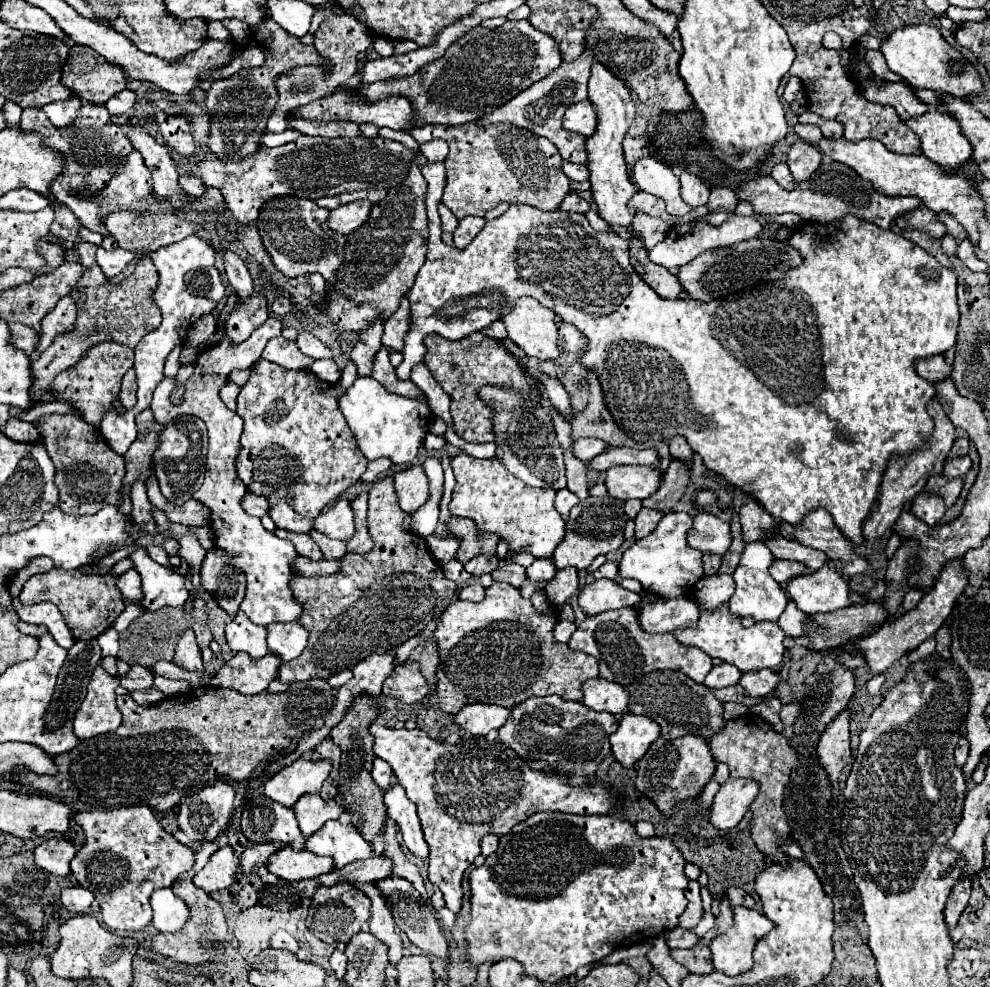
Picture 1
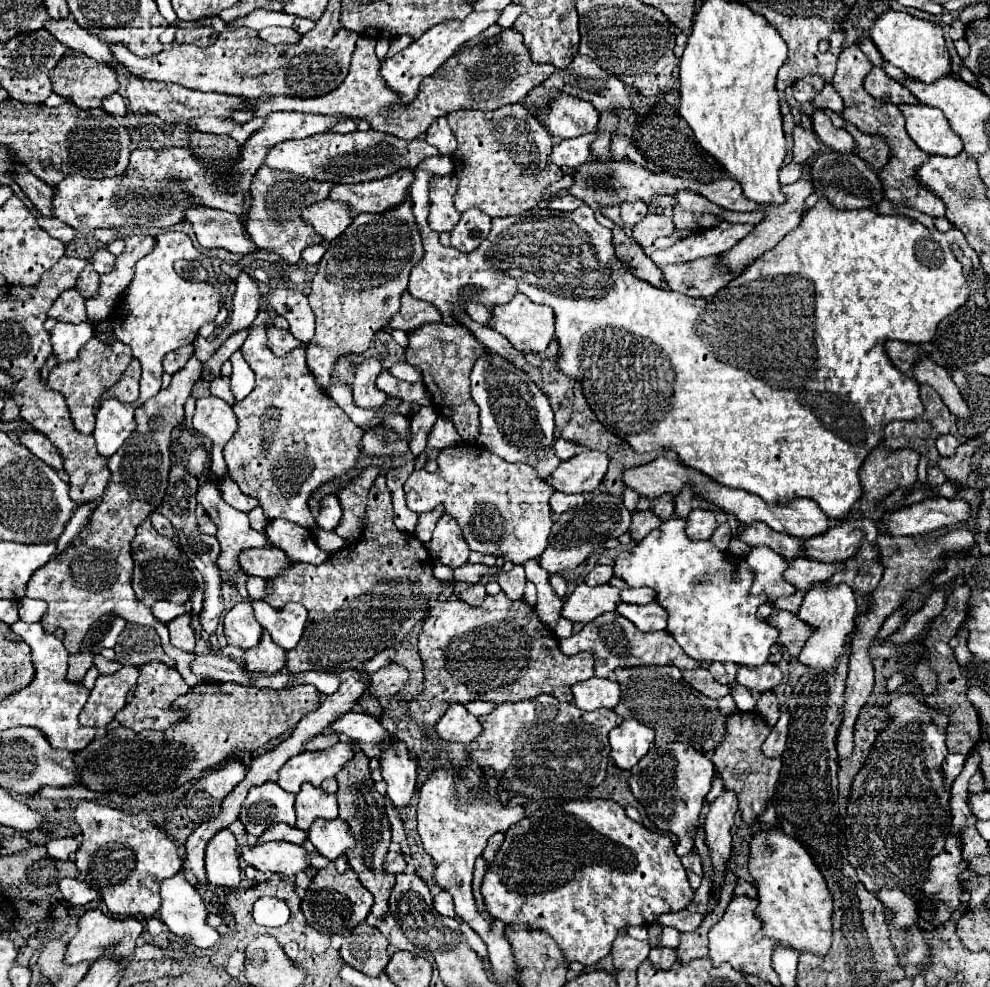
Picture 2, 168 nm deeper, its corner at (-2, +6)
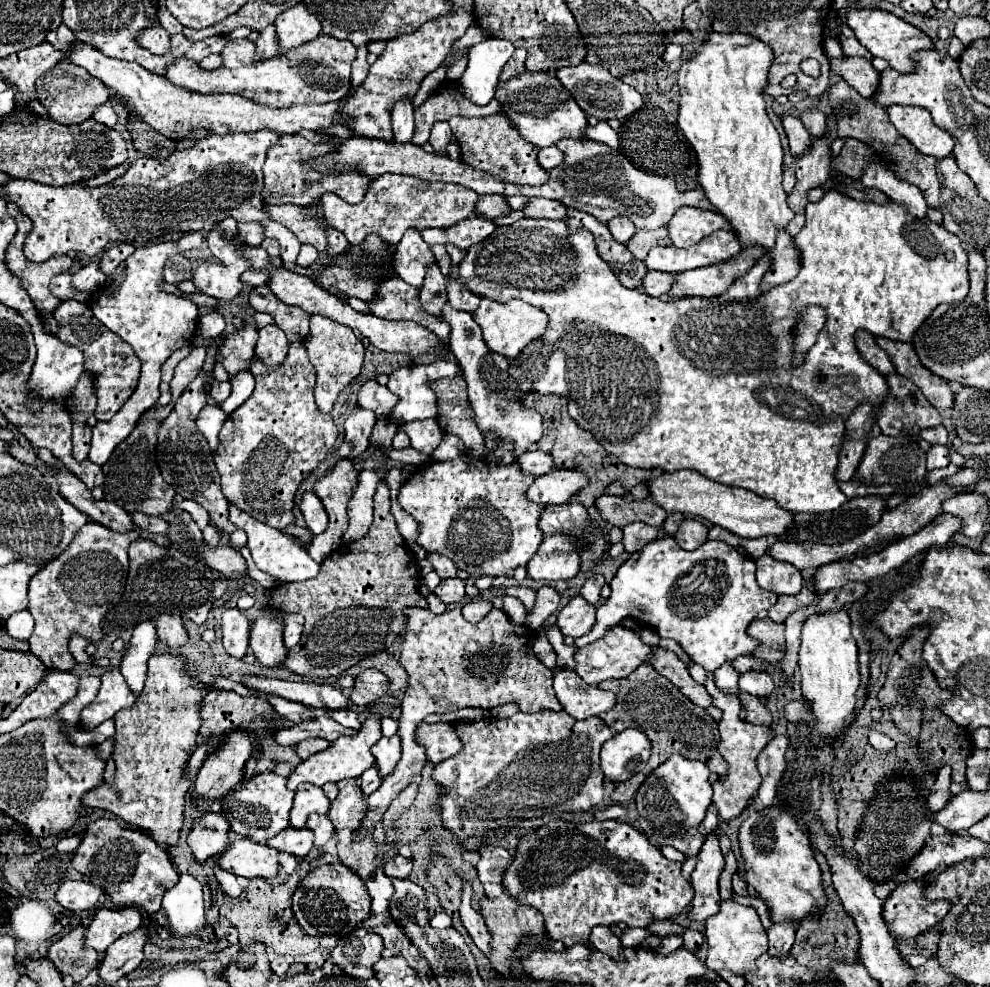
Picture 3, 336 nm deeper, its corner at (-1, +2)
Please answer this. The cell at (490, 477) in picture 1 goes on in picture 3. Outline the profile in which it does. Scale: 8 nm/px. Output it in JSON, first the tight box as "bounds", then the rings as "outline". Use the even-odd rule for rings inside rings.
{"bounds":[399,452,545,576],"outline":[[[463,452],[455,460],[425,464],[415,470],[399,490],[399,504],[419,522],[419,544],[427,552],[449,556],[461,570],[467,570],[471,576],[509,576],[515,568],[527,566],[543,540],[539,518],[545,506],[527,498],[527,490],[533,482],[535,476],[523,474],[517,462],[503,466],[485,458],[471,458],[469,452]]]}

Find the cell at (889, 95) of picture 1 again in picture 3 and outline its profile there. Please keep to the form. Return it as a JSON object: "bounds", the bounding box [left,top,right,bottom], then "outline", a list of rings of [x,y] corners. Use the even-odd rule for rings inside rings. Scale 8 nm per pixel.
{"bounds":[831,58,881,98],"outline":[[[841,58],[831,60],[831,70],[835,70],[841,78],[845,78],[861,96],[873,98],[879,90],[881,76],[865,58]]]}

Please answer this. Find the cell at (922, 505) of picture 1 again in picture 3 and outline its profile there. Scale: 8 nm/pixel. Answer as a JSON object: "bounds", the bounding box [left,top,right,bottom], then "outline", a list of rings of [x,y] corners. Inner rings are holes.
{"bounds":[927,446,949,472],"outline":[[[931,446],[927,452],[927,472],[935,468],[945,468],[949,464],[949,448],[947,446]]]}

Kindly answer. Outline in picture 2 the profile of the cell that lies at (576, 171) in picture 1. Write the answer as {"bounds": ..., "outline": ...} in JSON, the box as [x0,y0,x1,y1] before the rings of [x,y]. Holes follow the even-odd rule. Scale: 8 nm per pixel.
{"bounds":[552,132,596,170],"outline":[[[596,132],[586,134],[586,136],[578,136],[574,140],[560,140],[558,144],[554,144],[552,148],[552,162],[564,170],[572,170],[584,162],[588,162],[590,158],[590,142],[594,142]]]}

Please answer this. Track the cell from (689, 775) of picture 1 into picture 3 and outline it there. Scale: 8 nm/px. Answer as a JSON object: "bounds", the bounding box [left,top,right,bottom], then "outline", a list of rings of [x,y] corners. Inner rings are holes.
{"bounds":[635,754,711,858],"outline":[[[673,754],[669,760],[659,764],[637,788],[635,802],[639,824],[651,844],[673,846],[687,858],[699,854],[705,840],[699,832],[699,824],[703,822],[707,806],[711,804],[711,782],[705,762],[687,760],[681,754]]]}

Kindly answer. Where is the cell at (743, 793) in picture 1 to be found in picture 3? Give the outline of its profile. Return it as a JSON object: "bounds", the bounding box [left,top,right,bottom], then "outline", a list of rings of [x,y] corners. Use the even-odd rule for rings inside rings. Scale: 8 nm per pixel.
{"bounds":[689,828,725,920],"outline":[[[717,828],[707,834],[703,848],[697,854],[697,868],[691,874],[691,886],[695,890],[695,898],[689,908],[691,920],[707,920],[719,912],[719,876],[725,866],[719,840],[721,830]]]}

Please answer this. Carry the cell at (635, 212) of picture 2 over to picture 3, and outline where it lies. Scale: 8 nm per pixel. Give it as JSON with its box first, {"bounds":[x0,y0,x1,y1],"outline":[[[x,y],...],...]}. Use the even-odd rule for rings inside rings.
{"bounds":[607,216,637,244],"outline":[[[617,216],[617,218],[609,220],[607,226],[609,226],[613,238],[615,238],[617,242],[621,242],[621,244],[627,244],[627,240],[637,232],[635,224],[633,224],[627,216]]]}

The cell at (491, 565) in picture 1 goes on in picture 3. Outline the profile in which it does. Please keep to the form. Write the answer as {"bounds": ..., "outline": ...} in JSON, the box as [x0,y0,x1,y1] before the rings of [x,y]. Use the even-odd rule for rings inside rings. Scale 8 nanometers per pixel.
{"bounds":[435,578,465,604],"outline":[[[449,578],[449,580],[443,580],[437,588],[435,588],[435,594],[451,604],[451,602],[461,602],[465,598],[465,582],[461,578]]]}

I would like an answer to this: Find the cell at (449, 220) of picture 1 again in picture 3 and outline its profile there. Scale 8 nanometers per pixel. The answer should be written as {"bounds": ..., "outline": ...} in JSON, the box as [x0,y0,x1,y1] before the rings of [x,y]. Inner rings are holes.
{"bounds":[321,174,479,244],"outline":[[[381,174],[375,178],[359,204],[347,204],[337,194],[325,194],[321,198],[325,218],[331,226],[341,230],[351,244],[363,242],[369,232],[381,234],[385,242],[397,244],[407,228],[449,228],[473,214],[475,202],[479,194],[459,186],[459,184],[445,184],[445,182],[427,182],[419,176],[405,176],[405,174]]]}

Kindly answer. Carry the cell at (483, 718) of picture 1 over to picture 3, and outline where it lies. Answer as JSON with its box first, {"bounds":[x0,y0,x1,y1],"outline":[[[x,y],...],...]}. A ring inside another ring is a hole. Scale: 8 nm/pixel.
{"bounds":[417,722,463,764],"outline":[[[423,722],[417,728],[417,740],[421,742],[421,746],[425,746],[427,760],[435,764],[451,758],[463,748],[463,742],[457,730],[453,728],[453,722],[435,722],[435,724]]]}

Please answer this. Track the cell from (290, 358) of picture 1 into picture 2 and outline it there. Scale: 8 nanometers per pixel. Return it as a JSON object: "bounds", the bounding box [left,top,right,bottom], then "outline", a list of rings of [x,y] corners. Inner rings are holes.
{"bounds":[266,324,300,356],"outline":[[[268,324],[268,326],[266,326],[266,336],[268,336],[266,346],[268,346],[276,356],[284,356],[284,354],[292,352],[296,346],[300,346],[300,342],[298,342],[288,330],[276,328],[274,324]]]}

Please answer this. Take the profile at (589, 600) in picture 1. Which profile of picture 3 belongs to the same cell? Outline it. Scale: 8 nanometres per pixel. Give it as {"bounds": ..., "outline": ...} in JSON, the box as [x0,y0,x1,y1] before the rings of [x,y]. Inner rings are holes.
{"bounds":[557,596,595,636],"outline":[[[575,596],[571,598],[557,616],[557,626],[565,636],[585,636],[591,632],[595,624],[595,606],[585,602],[585,598]]]}

